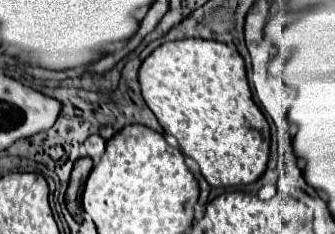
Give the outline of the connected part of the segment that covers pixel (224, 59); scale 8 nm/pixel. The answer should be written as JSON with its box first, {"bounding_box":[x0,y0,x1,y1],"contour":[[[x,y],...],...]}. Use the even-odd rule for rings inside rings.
{"bounding_box":[139,39,271,187],"contour":[[[207,39],[169,41],[141,63],[139,83],[165,133],[179,141],[211,187],[247,185],[265,173],[271,127],[253,101],[239,51]]]}

